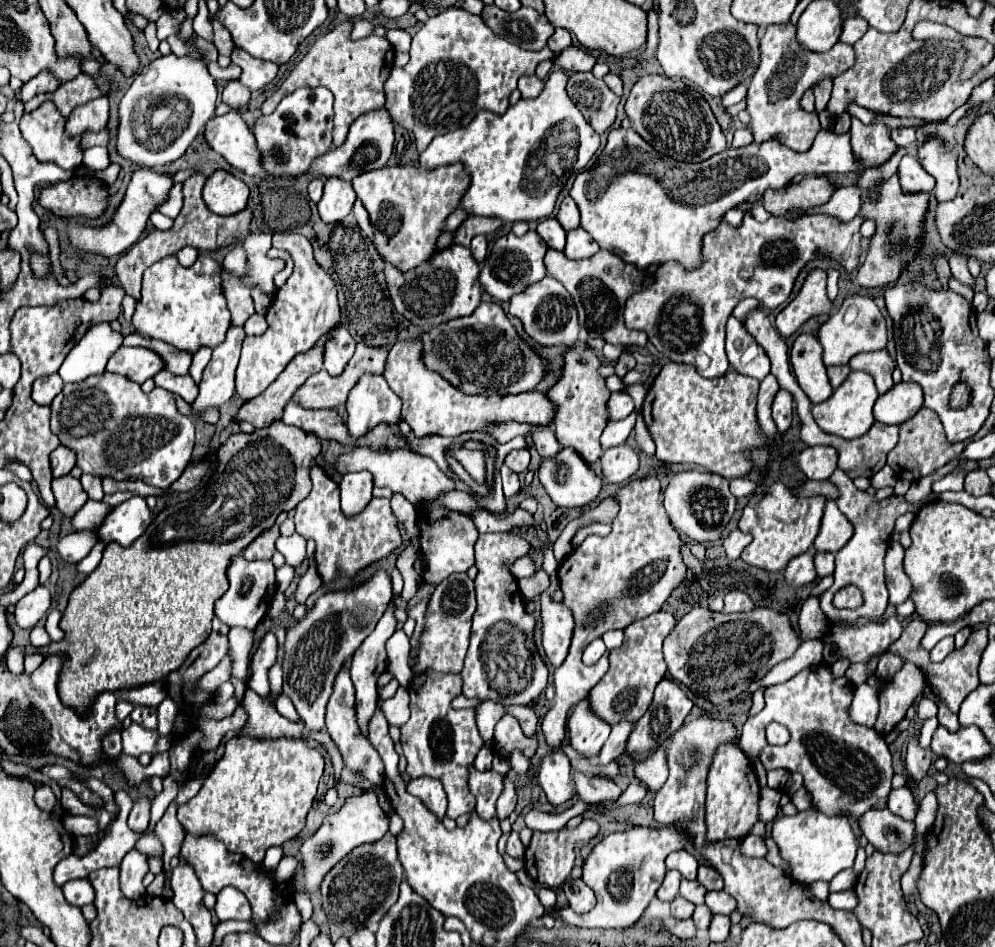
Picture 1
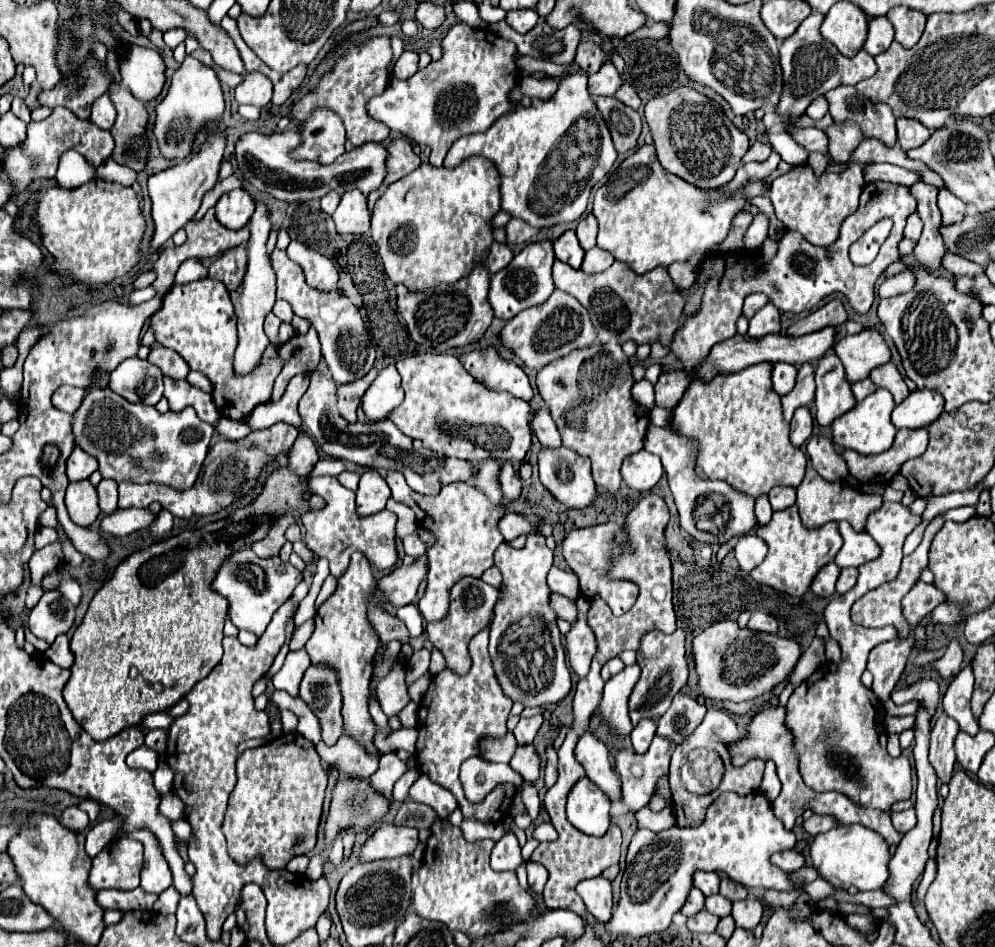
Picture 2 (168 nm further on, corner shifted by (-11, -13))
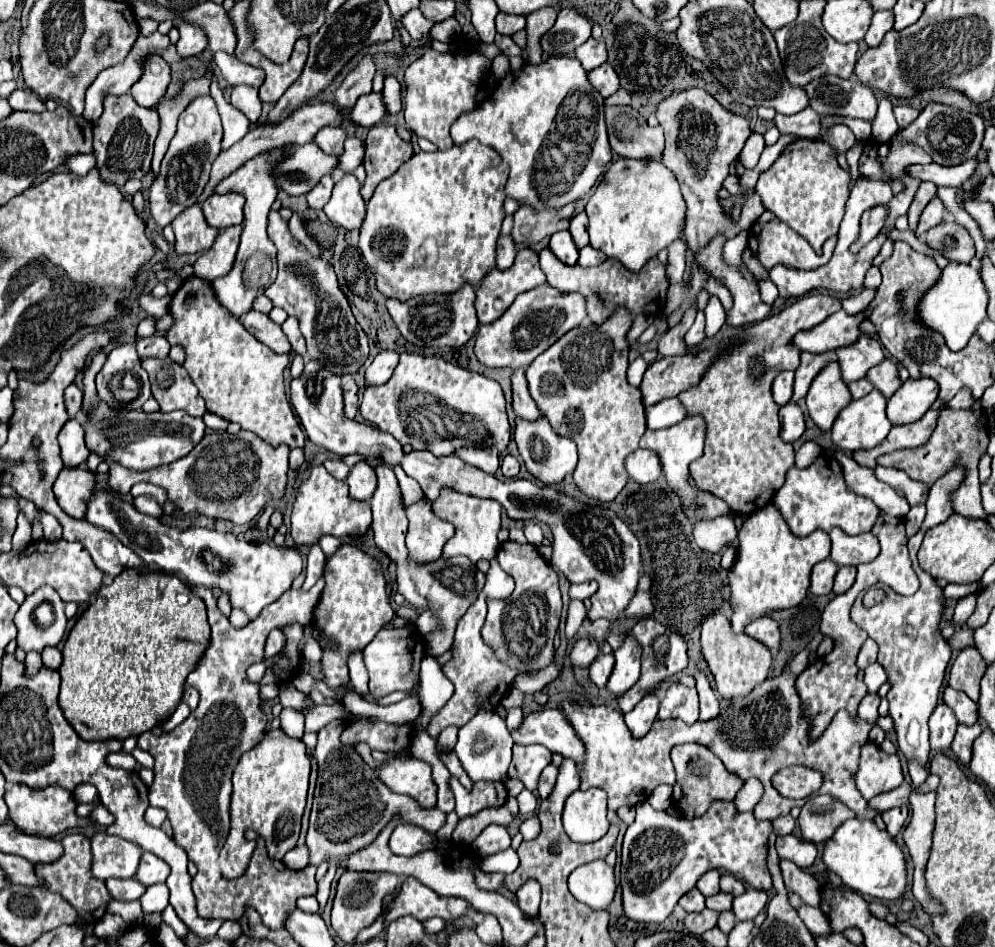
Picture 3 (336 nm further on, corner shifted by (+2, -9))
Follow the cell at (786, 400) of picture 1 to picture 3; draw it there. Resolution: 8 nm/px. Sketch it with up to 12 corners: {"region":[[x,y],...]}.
{"region":[[796,403],[780,407],[780,437],[794,443],[806,429]]}

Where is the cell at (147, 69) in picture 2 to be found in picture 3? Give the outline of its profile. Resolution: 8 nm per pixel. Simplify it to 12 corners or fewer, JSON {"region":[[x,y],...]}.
{"region":[[160,55],[146,71],[130,93],[150,109],[162,101],[170,83],[170,65]]}

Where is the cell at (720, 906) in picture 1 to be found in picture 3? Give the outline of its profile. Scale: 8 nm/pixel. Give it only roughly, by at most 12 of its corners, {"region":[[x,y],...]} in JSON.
{"region":[[748,889],[734,897],[738,921],[752,921],[768,903],[768,895]]}

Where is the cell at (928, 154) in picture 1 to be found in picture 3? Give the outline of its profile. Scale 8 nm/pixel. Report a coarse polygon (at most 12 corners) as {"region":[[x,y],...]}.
{"region":[[938,197],[922,211],[914,235],[924,237],[944,217]]}

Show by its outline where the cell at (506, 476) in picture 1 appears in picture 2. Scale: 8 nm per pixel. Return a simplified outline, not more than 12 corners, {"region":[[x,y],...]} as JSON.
{"region":[[511,463],[503,465],[499,481],[509,501],[521,497],[523,483]]}

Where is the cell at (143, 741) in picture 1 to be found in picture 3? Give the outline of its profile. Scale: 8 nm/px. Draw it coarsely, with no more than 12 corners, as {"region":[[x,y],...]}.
{"region":[[124,751],[110,753],[106,763],[112,767],[140,771],[142,765]]}

